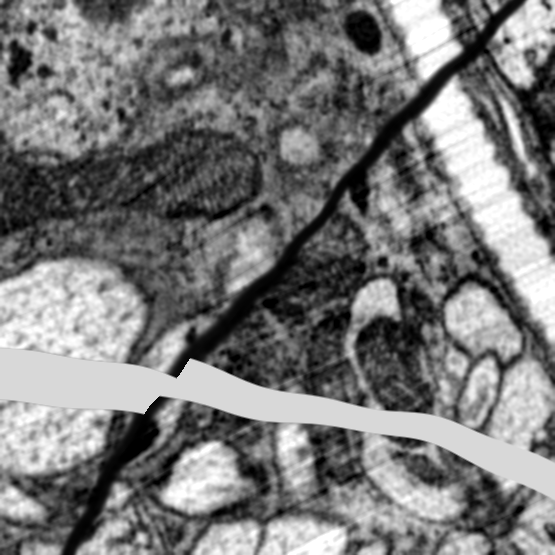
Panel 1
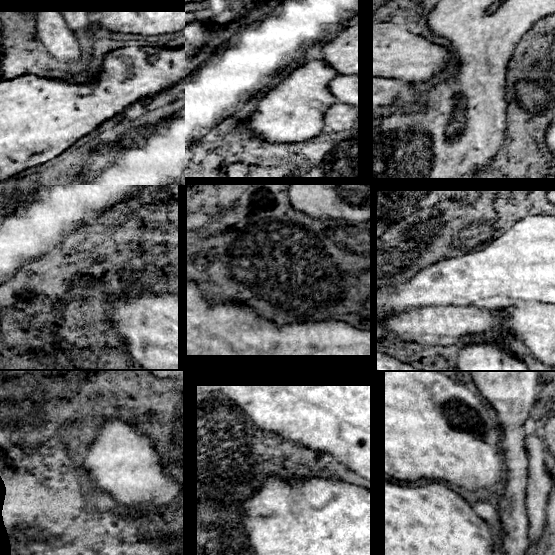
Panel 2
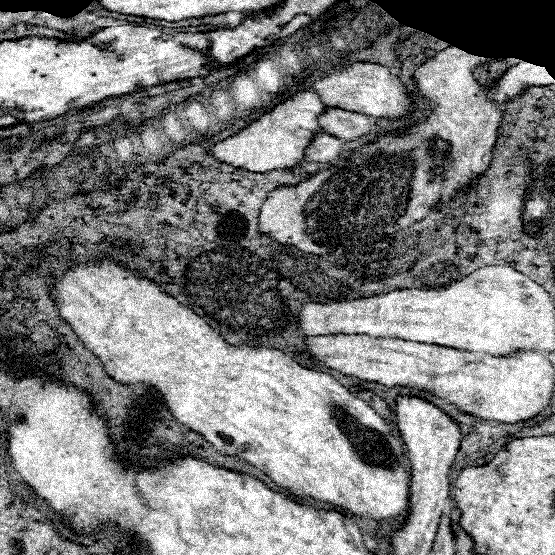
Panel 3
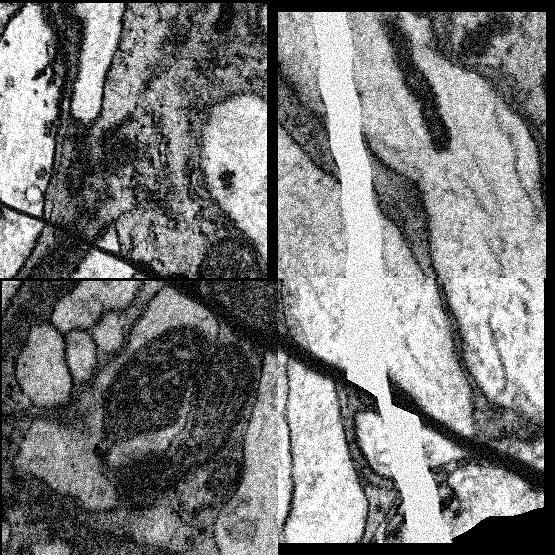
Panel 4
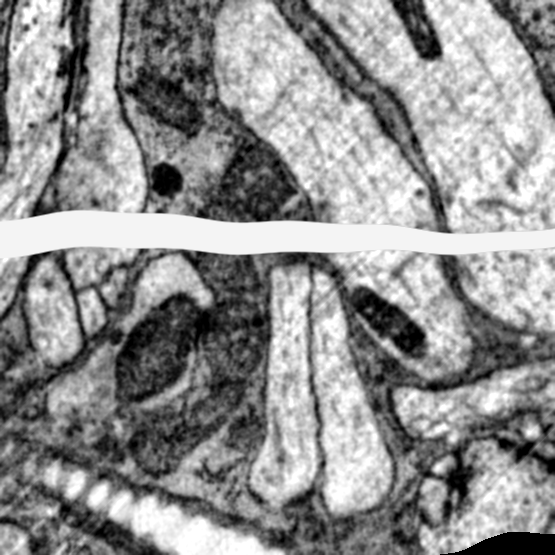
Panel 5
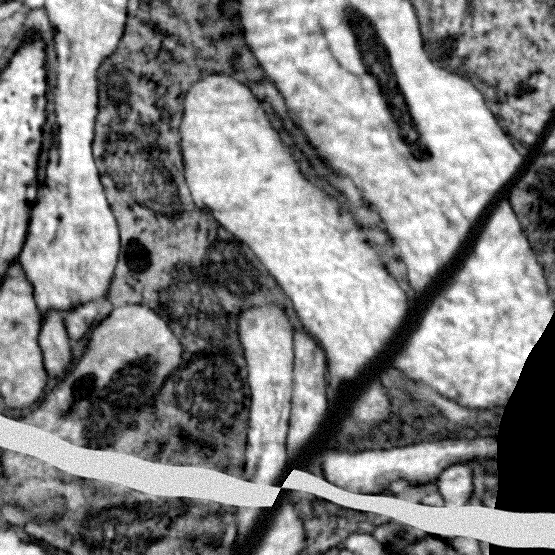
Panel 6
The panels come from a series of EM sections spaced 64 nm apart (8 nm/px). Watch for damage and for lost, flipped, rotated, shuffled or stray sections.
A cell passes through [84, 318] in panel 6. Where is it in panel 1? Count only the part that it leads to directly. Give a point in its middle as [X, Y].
[456, 366]

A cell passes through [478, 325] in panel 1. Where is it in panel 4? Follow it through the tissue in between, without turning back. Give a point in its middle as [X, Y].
[105, 273]

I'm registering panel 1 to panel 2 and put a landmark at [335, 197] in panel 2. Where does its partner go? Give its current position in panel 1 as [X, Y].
[378, 315]

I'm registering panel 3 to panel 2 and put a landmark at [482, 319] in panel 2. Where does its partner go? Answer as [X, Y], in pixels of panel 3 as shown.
[426, 362]

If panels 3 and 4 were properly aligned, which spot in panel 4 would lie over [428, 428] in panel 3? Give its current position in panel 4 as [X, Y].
[377, 446]

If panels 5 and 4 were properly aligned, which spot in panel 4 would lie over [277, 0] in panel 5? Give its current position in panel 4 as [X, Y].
[260, 90]

